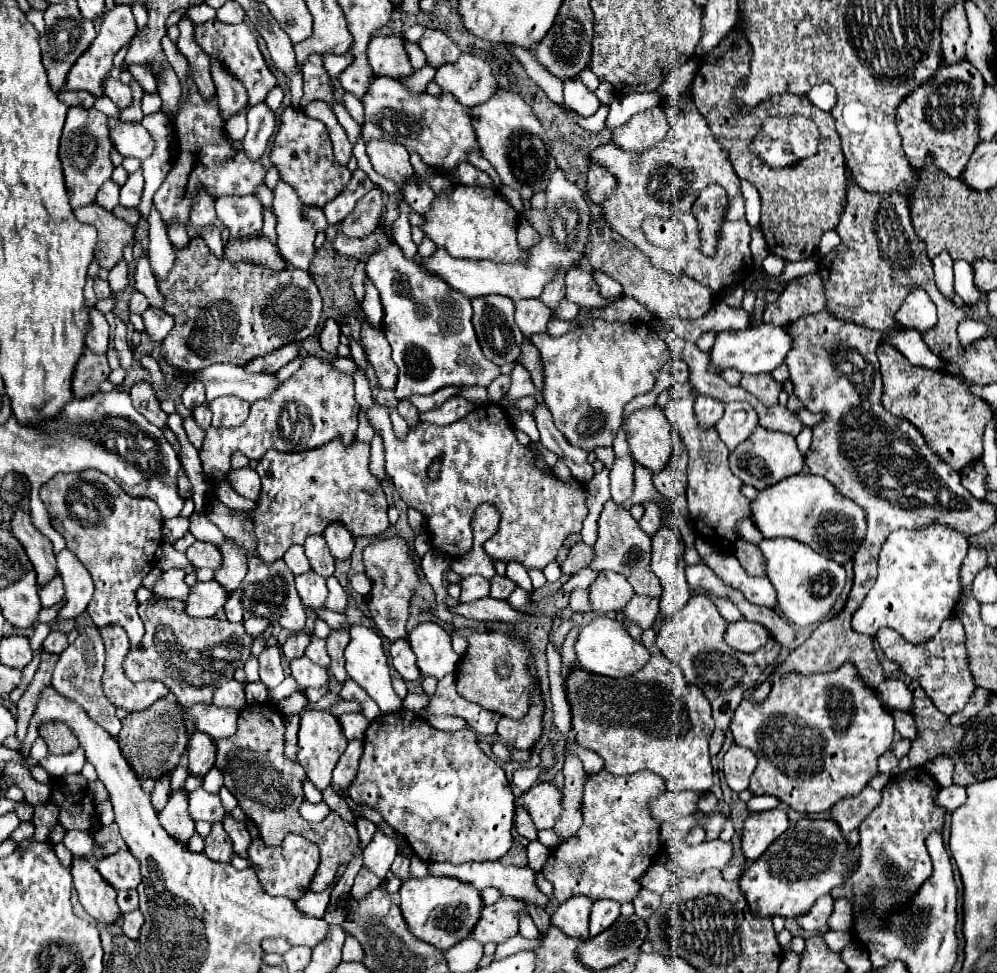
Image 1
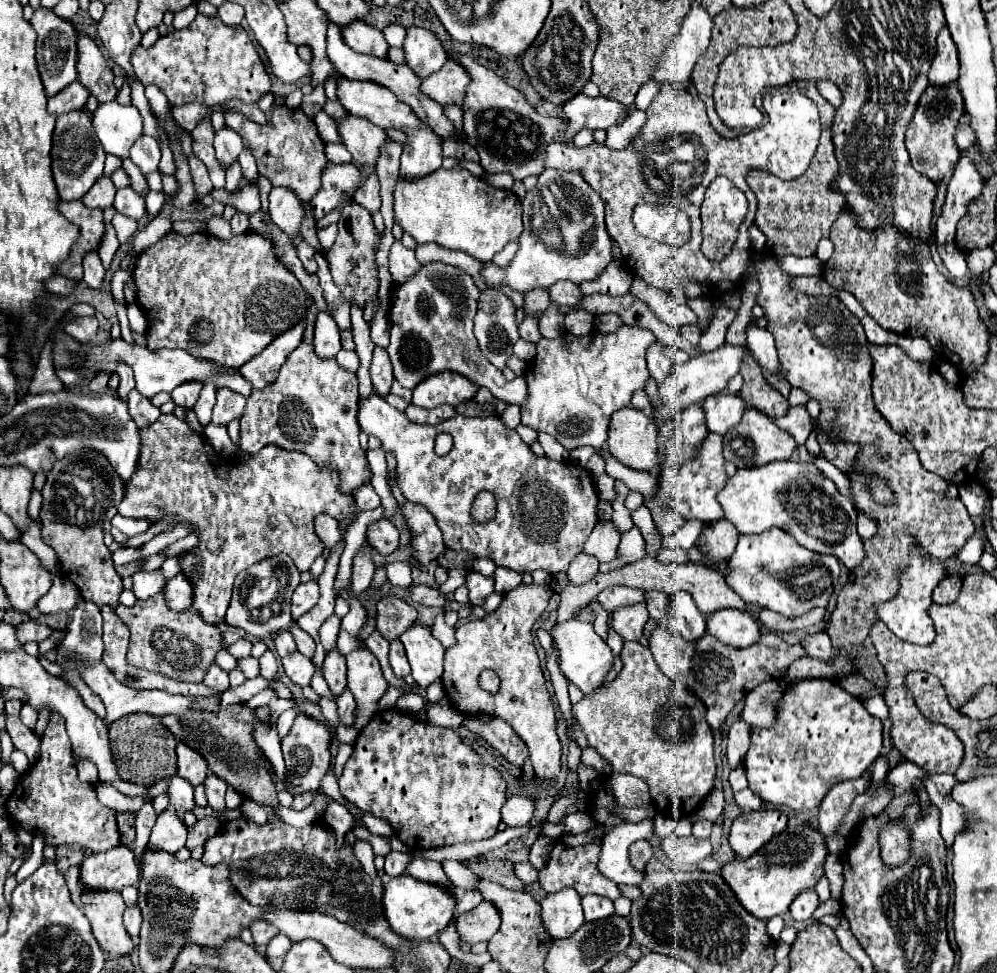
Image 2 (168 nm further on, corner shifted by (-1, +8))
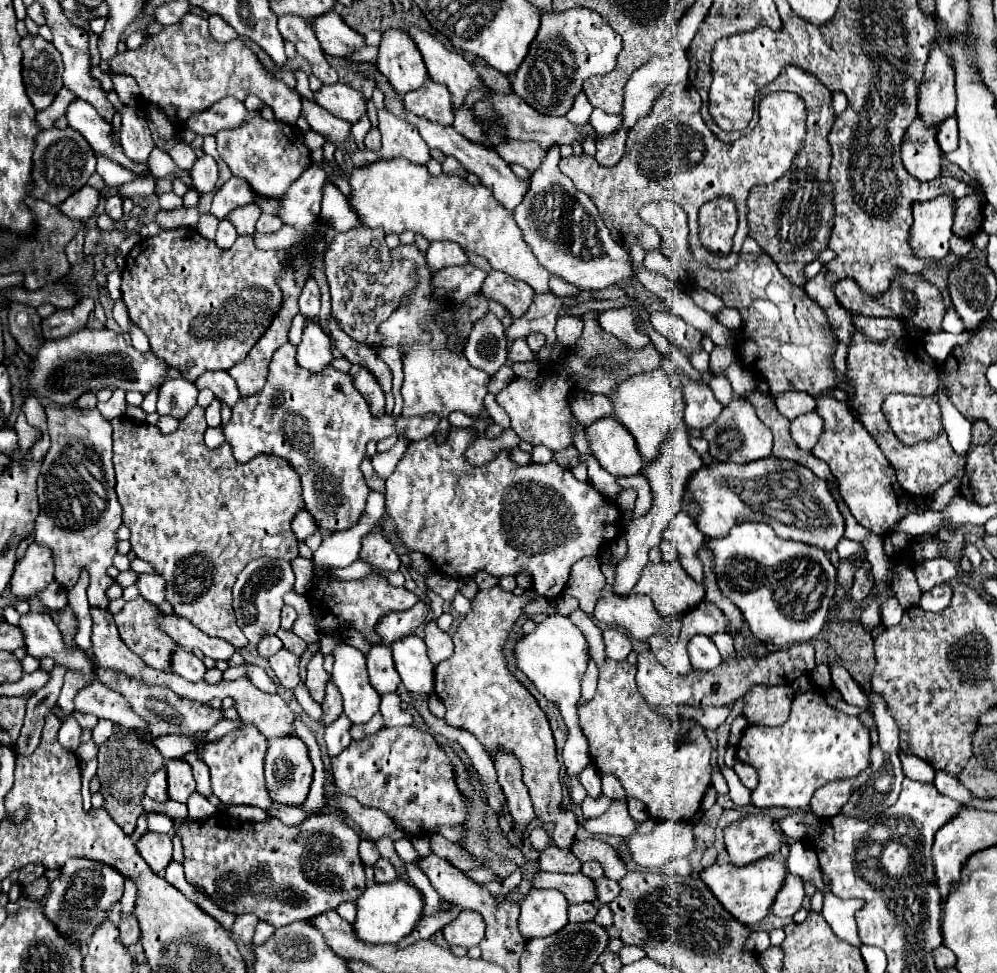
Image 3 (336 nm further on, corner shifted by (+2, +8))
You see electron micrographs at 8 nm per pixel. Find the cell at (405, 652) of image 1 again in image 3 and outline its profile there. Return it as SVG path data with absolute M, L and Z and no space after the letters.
M375 644L367 652L367 670L369 670L371 684L379 694L397 690L401 678L397 676L397 670L393 668L393 654L389 652L389 646Z

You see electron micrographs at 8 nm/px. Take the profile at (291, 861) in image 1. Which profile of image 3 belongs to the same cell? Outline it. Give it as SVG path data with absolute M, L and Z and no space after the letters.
M215 814L211 818L205 818L205 820L193 820L193 818L177 818L175 820L175 832L183 838L183 846L185 846L185 860L183 860L183 866L185 866L185 878L189 884L195 884L195 886L201 886L207 896L217 904L221 906L223 910L227 912L235 912L235 914L255 914L259 916L263 922L267 924L273 924L275 928L279 926L285 926L285 924L291 924L291 922L297 922L297 920L309 920L309 918L315 918L327 910L335 910L341 902L357 902L359 894L365 892L367 884L365 884L365 866L357 854L357 848L359 848L359 836L353 828L349 828L347 824L343 824L339 818L335 816L311 816L307 818L303 824L299 826L287 826L283 824L281 820L277 818L269 818L265 822L243 822L243 820L237 820L237 818L229 818L227 814Z

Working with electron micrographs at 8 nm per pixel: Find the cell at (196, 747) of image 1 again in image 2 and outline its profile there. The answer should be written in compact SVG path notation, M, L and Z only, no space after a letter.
M186 744L176 746L176 756L178 756L178 776L188 780L192 786L198 786L204 782L204 776L208 774L208 764L206 760L198 754L192 752L192 748L188 748Z

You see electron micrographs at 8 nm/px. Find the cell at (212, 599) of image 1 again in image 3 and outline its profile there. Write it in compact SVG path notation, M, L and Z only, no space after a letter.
M141 574L137 580L137 586L139 586L139 594L147 602L155 606L161 606L165 602L165 578L157 574Z

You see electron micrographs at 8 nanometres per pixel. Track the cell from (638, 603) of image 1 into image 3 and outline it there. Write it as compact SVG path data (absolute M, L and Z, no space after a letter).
M621 628L603 630L603 640L607 646L607 656L613 660L625 660L627 654L633 650L629 636L625 636L625 632L621 632Z

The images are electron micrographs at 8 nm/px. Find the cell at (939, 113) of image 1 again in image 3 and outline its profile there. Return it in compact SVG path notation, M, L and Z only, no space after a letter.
M917 116L907 128L901 144L901 160L911 176L929 182L941 174L943 152L937 148L937 128L929 128Z

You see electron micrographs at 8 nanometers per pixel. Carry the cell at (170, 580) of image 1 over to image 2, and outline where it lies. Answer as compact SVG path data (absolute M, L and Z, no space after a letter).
M156 570L156 572L136 572L132 576L132 580L134 580L132 592L134 592L136 600L146 600L146 598L152 598L154 594L160 594L160 590L166 584L166 578L162 576L160 570Z

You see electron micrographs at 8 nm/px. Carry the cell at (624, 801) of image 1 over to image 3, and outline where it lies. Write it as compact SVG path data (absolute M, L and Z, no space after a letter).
M537 872L533 878L535 888L555 888L565 894L569 904L579 902L593 902L597 900L595 882L585 874L551 874L551 872Z

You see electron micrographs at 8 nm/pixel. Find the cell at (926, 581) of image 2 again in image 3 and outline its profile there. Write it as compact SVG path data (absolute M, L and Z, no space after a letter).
M889 598L881 604L881 624L883 626L897 626L897 622L901 622L903 616L903 608L899 604L897 598Z

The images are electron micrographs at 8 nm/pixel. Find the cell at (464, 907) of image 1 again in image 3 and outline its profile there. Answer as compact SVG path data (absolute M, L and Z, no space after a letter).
M405 880L387 884L371 884L357 900L357 920L353 924L359 940L369 944L395 944L409 936L423 916L423 894Z

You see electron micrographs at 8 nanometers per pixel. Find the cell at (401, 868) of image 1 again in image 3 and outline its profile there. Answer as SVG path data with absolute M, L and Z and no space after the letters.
M379 858L373 868L375 868L375 882L393 882L397 878L395 868L385 858Z

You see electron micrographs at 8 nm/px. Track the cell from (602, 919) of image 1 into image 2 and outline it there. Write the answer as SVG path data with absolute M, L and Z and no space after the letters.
M584 896L582 910L584 910L584 920L594 922L594 920L602 920L602 918L612 916L614 904L610 900L604 900L602 896Z

